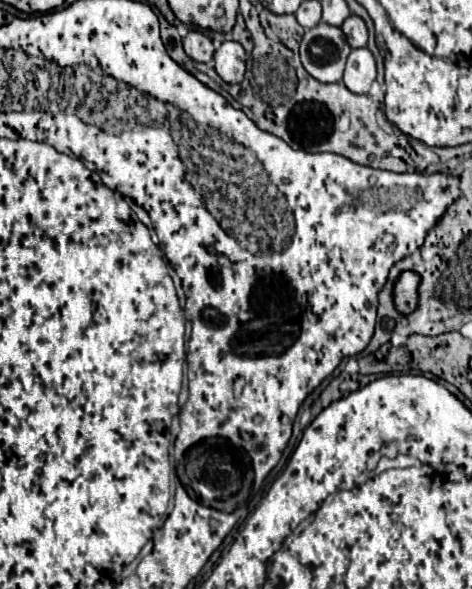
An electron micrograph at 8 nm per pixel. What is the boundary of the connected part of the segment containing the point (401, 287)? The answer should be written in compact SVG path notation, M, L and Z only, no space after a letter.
M402 271L394 283L394 307L408 315L418 307L418 287L420 287L420 275L416 271Z

